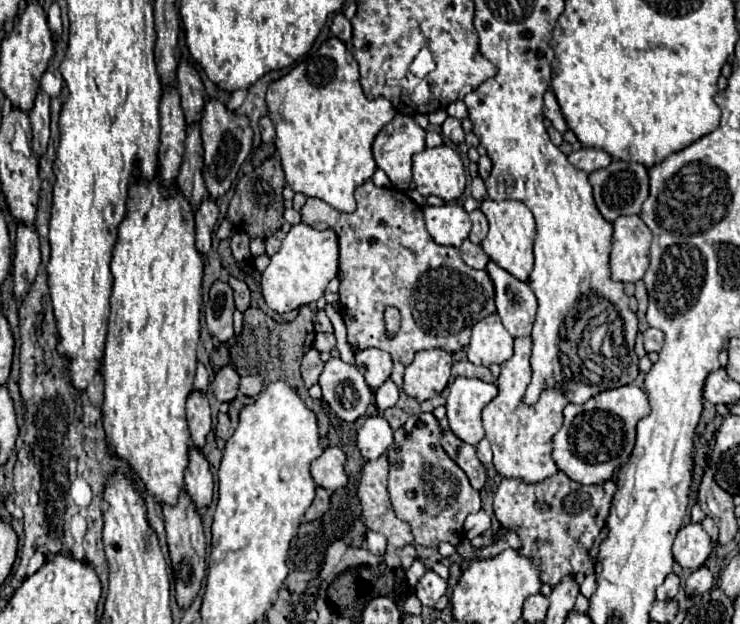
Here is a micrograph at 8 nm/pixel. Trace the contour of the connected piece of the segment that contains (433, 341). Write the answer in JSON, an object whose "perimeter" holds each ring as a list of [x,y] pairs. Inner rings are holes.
{"perimeter":[[[367,180],[357,188],[355,198],[357,212],[353,214],[339,212],[317,198],[309,198],[301,208],[305,224],[317,230],[331,230],[339,240],[339,306],[347,326],[347,340],[357,346],[355,352],[379,348],[389,352],[395,362],[409,366],[413,356],[421,350],[443,348],[447,352],[455,352],[467,346],[473,324],[495,312],[495,292],[487,272],[469,268],[461,260],[457,248],[437,244],[425,228],[423,208],[417,206],[405,192],[397,188],[377,188],[371,180]],[[387,306],[395,306],[401,312],[401,328],[395,338],[387,338],[385,332],[383,310]]]}

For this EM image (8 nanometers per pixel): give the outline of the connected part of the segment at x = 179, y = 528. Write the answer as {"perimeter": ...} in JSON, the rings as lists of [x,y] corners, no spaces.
{"perimeter":[[[187,492],[181,494],[181,500],[175,506],[165,506],[163,516],[165,516],[171,566],[173,566],[177,604],[179,604],[179,608],[189,608],[193,604],[193,600],[197,598],[203,578],[205,578],[205,536],[203,536],[201,516],[197,514],[197,508],[189,500]]]}

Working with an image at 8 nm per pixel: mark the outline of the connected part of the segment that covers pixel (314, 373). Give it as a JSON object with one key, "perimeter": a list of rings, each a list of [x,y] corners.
{"perimeter":[[[309,348],[303,356],[303,362],[301,362],[301,374],[303,374],[303,380],[305,380],[305,386],[313,386],[317,380],[319,380],[319,374],[323,372],[323,366],[325,362],[321,360],[321,354],[317,348]]]}

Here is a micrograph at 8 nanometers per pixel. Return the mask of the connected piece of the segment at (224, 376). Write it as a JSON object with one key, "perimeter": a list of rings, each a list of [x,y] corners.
{"perimeter":[[[225,366],[217,372],[211,388],[213,388],[213,394],[219,402],[231,402],[237,396],[239,374],[231,366]]]}

